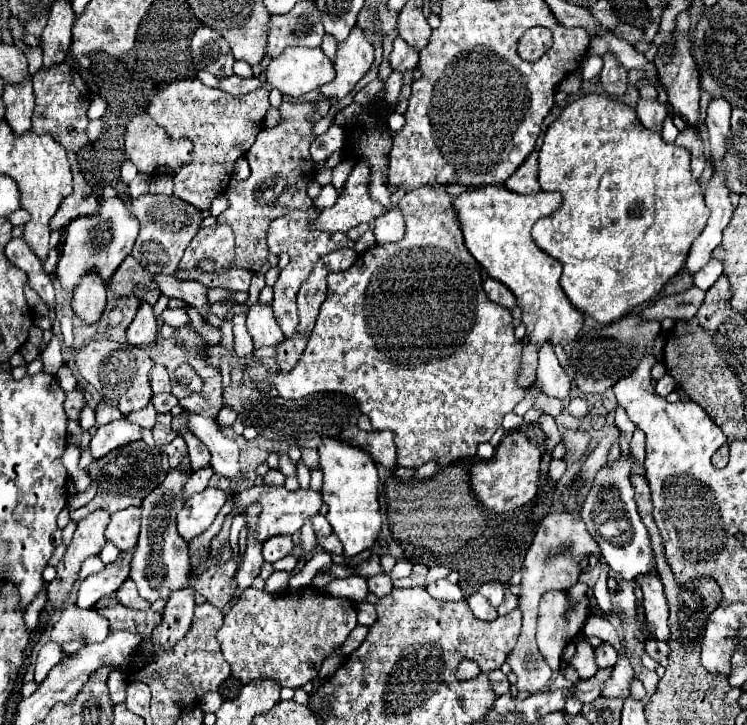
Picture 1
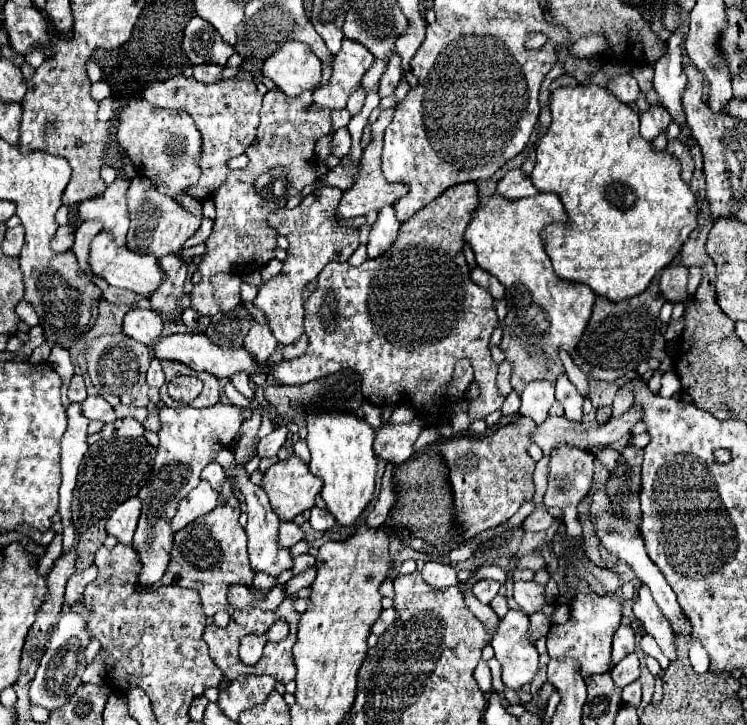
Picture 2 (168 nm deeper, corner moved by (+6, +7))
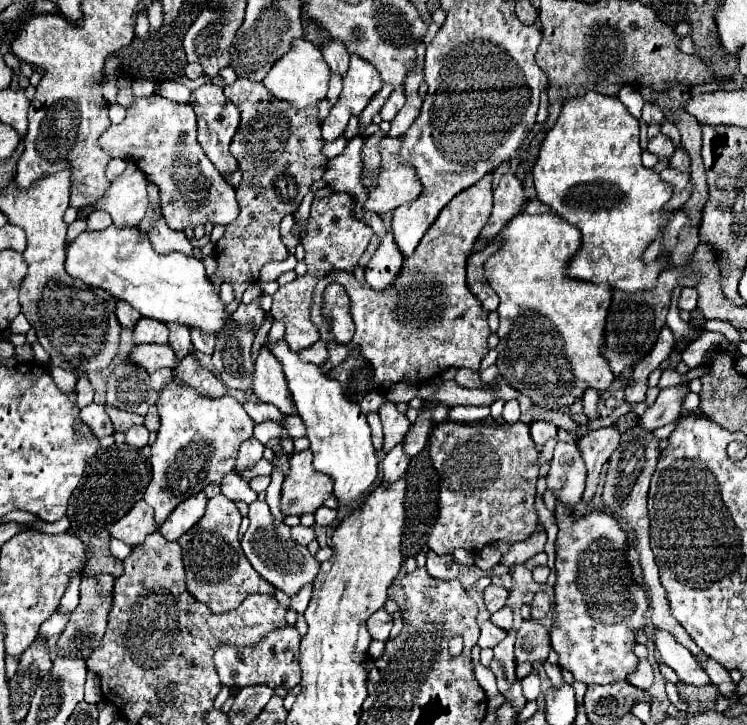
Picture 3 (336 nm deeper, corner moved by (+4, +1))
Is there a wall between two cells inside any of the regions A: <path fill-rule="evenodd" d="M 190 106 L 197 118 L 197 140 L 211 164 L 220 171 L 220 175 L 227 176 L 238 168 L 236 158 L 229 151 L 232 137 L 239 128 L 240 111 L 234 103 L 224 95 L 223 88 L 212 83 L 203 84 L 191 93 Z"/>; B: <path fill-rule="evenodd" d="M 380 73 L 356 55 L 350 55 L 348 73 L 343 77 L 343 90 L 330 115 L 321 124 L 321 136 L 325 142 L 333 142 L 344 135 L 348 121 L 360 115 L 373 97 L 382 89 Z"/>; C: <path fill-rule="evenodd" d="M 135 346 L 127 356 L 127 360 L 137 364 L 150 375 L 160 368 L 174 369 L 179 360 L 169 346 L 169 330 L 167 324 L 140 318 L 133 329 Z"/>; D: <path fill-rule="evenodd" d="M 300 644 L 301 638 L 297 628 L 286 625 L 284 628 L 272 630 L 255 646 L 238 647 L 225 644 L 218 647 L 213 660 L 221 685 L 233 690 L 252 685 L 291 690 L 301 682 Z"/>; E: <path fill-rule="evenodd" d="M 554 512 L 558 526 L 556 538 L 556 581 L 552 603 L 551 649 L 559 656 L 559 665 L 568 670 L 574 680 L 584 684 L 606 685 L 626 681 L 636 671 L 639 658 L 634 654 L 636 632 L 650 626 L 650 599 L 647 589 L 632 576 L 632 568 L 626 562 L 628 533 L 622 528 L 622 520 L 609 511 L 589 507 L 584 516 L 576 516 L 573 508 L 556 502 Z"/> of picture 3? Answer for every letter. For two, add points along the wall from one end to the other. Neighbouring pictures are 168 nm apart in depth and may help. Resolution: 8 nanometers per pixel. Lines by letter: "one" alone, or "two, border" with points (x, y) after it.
A: one
B: one
C: two, border (168, 344), (145, 342), (135, 345)
D: one
E: one

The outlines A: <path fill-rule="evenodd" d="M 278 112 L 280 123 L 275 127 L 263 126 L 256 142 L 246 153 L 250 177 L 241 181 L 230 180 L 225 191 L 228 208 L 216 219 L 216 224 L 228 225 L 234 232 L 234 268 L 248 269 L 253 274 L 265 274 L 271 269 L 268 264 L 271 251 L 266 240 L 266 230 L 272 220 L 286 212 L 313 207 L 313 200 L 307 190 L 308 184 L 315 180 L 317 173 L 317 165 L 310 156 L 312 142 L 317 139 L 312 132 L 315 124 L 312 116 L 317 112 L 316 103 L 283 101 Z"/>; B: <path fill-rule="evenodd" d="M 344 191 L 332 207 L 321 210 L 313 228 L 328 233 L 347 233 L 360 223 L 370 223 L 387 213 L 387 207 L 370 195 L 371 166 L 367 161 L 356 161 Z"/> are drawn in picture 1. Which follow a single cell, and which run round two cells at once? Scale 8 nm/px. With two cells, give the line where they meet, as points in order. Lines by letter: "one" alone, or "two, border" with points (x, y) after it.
A: one
B: one

